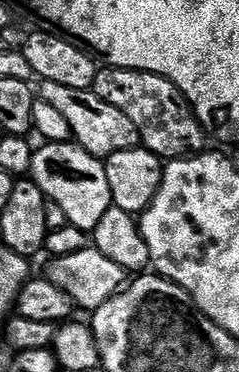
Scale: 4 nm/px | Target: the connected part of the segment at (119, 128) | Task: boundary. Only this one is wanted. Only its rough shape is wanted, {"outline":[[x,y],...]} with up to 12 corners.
{"outline":[[41,81],[40,100],[71,123],[93,157],[136,149],[141,136],[119,107],[88,89]]}

